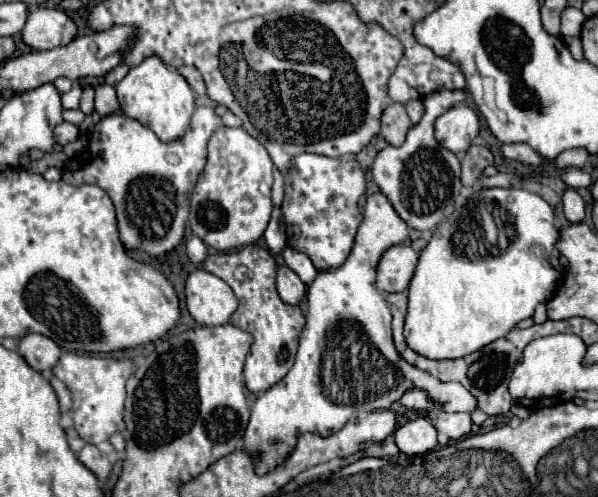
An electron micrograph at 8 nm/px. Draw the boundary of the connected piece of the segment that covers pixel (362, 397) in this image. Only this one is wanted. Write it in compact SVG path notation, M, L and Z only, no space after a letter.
M379 190L369 194L363 208L363 222L357 230L355 246L349 258L339 268L319 272L315 282L307 288L307 300L309 300L309 310L305 316L307 324L299 338L299 352L293 368L279 384L263 392L263 396L259 396L251 408L251 420L243 436L243 450L253 456L257 474L263 476L275 466L279 466L293 452L293 446L297 444L297 434L305 430L313 430L321 436L329 436L341 430L353 414L389 408L393 402L401 398L401 394L407 388L413 386L425 388L431 394L431 398L439 402L441 408L445 408L447 412L471 414L473 410L477 410L477 398L473 398L473 394L469 394L465 386L461 386L459 382L439 382L427 372L407 364L393 346L391 312L387 308L383 294L375 286L375 266L387 248L401 244L407 238L409 238L409 226L393 210L389 198L385 198L385 194L381 194Z

